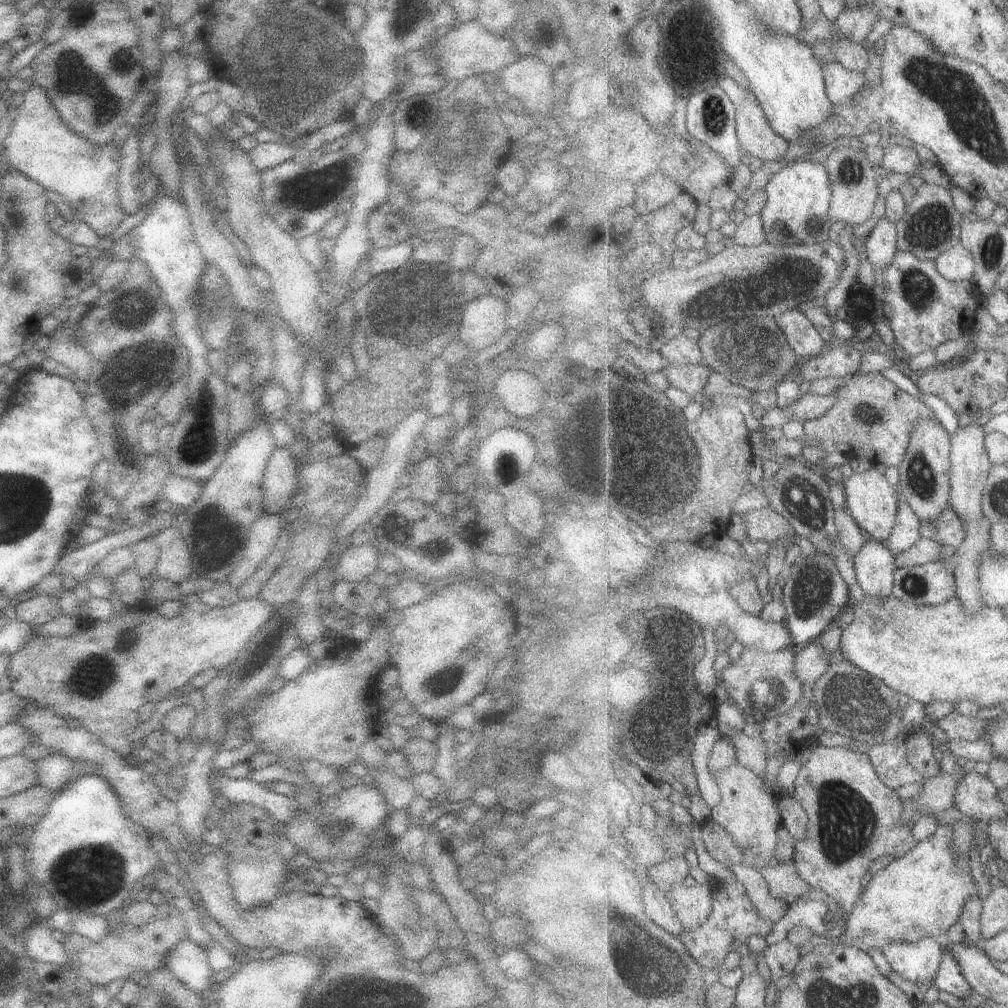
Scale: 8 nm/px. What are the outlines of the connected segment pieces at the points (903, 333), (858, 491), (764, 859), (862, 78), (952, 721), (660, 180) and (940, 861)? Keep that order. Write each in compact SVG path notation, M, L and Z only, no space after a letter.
M899 250L894 258L894 264L886 268L884 272L886 300L884 302L893 307L889 320L892 323L893 332L896 338L896 352L906 351L910 356L916 357L922 352L936 351L947 341L958 340L965 333L974 331L977 324L982 294L971 281L952 281L945 278L940 272L936 259L923 260L916 254Z
M875 467L866 472L857 472L844 480L845 498L849 512L856 522L871 538L887 542L895 533L897 519L900 513L900 497L896 487L886 478L886 474L878 472Z
M738 763L723 772L715 772L715 778L722 790L722 802L713 809L710 820L726 828L734 836L735 842L743 847L745 865L766 869L781 864L776 858L776 848L780 840L780 830L784 828L783 817L780 803L766 790L763 776Z
M826 62L823 64L825 79L827 82L828 96L832 103L835 104L854 104L854 98L858 96L858 92L864 90L864 86L869 82L866 77L869 73L861 71L850 70L846 68L842 62Z
M952 712L935 724L938 728L944 730L949 741L952 740L980 740L990 726L990 720L980 720L980 718L964 716L960 712Z
M654 174L640 186L636 206L642 214L648 214L648 212L668 206L682 192L685 192L684 188L676 182L672 182L672 178L668 178L664 174Z
M940 824L930 838L920 841L906 856L895 859L889 866L874 873L852 916L845 923L839 924L841 940L838 944L856 946L869 953L875 949L883 950L890 942L918 943L929 937L945 940L950 928L961 922L968 900L979 896L974 884L970 856L959 858L952 846L954 832L954 826Z

